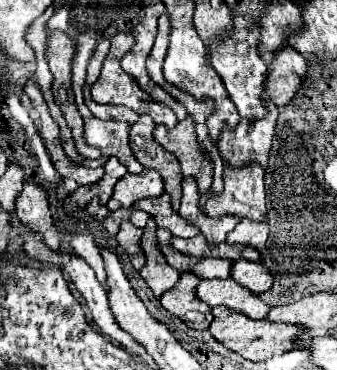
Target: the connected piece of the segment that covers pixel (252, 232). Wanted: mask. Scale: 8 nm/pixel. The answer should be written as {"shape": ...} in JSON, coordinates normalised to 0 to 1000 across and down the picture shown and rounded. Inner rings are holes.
{"shape":[[[709,595],[709,605],[674,632],[674,654],[727,654],[757,665],[769,681],[786,681],[786,649],[798,632],[798,605],[786,595]]]}

